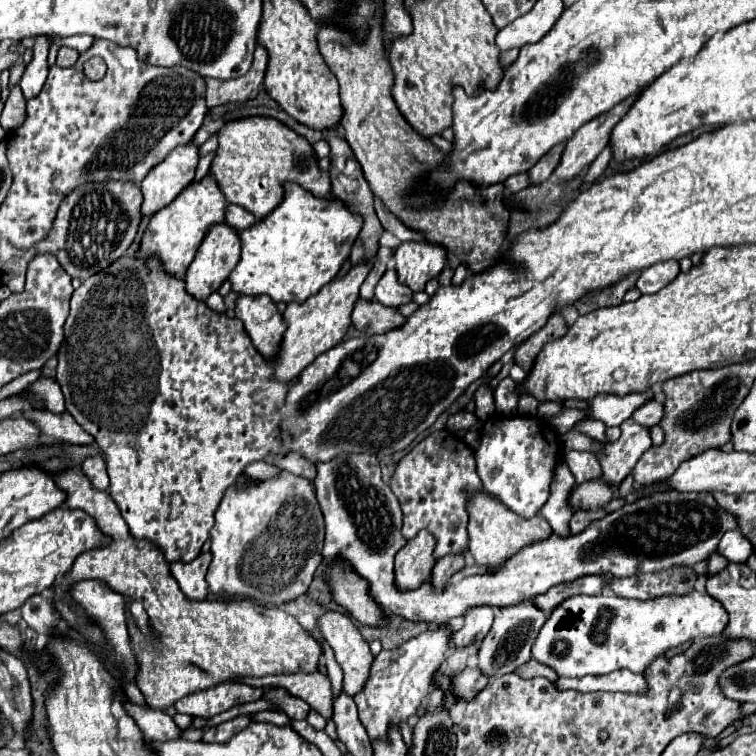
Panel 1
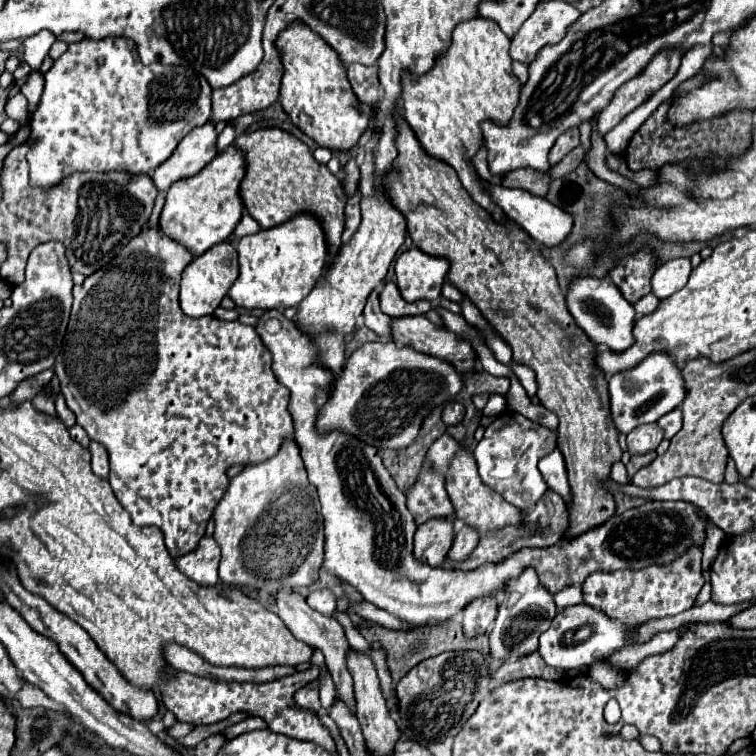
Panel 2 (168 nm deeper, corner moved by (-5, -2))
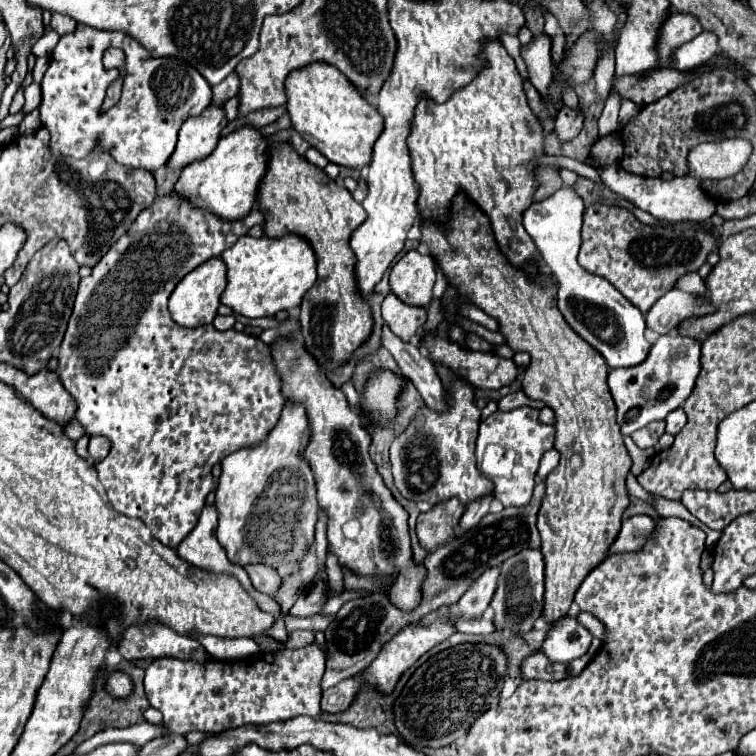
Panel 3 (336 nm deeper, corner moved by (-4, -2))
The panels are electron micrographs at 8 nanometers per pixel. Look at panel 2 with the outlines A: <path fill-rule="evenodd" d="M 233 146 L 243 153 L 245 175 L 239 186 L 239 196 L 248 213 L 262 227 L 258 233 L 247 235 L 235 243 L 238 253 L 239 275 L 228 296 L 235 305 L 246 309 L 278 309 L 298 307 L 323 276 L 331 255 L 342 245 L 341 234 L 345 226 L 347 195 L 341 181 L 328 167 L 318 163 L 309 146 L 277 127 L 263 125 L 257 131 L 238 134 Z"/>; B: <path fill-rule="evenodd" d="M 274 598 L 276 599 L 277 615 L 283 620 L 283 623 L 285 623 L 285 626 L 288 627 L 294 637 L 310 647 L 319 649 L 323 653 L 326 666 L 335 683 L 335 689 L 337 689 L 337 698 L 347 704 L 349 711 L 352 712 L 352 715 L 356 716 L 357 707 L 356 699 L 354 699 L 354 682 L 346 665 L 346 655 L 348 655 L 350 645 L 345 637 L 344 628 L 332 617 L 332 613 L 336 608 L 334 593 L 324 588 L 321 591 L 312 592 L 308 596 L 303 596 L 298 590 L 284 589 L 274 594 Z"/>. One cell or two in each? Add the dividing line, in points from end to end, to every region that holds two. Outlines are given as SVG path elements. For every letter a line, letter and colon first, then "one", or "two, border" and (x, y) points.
A: two, border (262, 228), (278, 224), (301, 211), (311, 212), (321, 222), (330, 255)
B: two, border (306, 596), (306, 602), (312, 608), (331, 616)

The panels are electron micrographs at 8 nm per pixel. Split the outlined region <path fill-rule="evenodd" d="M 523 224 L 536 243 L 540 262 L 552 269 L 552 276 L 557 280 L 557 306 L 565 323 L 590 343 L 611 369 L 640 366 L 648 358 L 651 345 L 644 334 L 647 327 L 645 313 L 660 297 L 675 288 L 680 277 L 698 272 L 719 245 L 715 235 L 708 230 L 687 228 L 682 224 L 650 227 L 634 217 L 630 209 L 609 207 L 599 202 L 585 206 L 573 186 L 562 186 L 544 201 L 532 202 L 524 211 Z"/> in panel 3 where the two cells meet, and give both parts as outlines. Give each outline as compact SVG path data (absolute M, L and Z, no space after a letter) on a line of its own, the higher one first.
M562 186L551 197L544 201L532 202L532 205L525 209L523 214L523 224L530 237L536 243L539 251L540 262L548 265L552 269L552 276L557 280L557 306L562 313L565 323L572 328L581 339L590 343L593 349L596 349L611 369L640 366L650 354L651 345L646 340L644 332L647 324L645 316L638 307L633 306L620 290L616 289L611 283L603 277L593 275L585 271L578 264L577 258L582 243L581 230L583 225L583 213L585 203L582 197L578 195L573 186Z
M596 202L591 206L585 206L581 230L582 243L577 261L585 271L603 277L620 290L624 298L628 299L633 306L638 307L645 315L653 303L675 288L680 277L698 272L698 269L707 262L708 255L718 249L719 243L714 236L708 230L687 228L682 224L673 227L650 227L634 217L630 209L618 206L609 207Z

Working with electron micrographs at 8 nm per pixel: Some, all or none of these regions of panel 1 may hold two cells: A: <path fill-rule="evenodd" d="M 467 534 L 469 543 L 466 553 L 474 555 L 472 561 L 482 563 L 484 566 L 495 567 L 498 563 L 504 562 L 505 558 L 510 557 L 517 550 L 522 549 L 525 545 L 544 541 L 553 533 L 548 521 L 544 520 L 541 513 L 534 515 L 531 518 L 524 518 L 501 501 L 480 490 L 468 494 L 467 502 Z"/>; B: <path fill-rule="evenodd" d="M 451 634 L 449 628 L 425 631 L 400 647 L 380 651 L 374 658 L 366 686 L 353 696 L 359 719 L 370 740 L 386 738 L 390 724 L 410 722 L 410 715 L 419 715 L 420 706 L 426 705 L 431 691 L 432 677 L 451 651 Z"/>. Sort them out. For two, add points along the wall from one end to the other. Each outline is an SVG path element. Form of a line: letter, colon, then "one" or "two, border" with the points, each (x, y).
A: one
B: one

